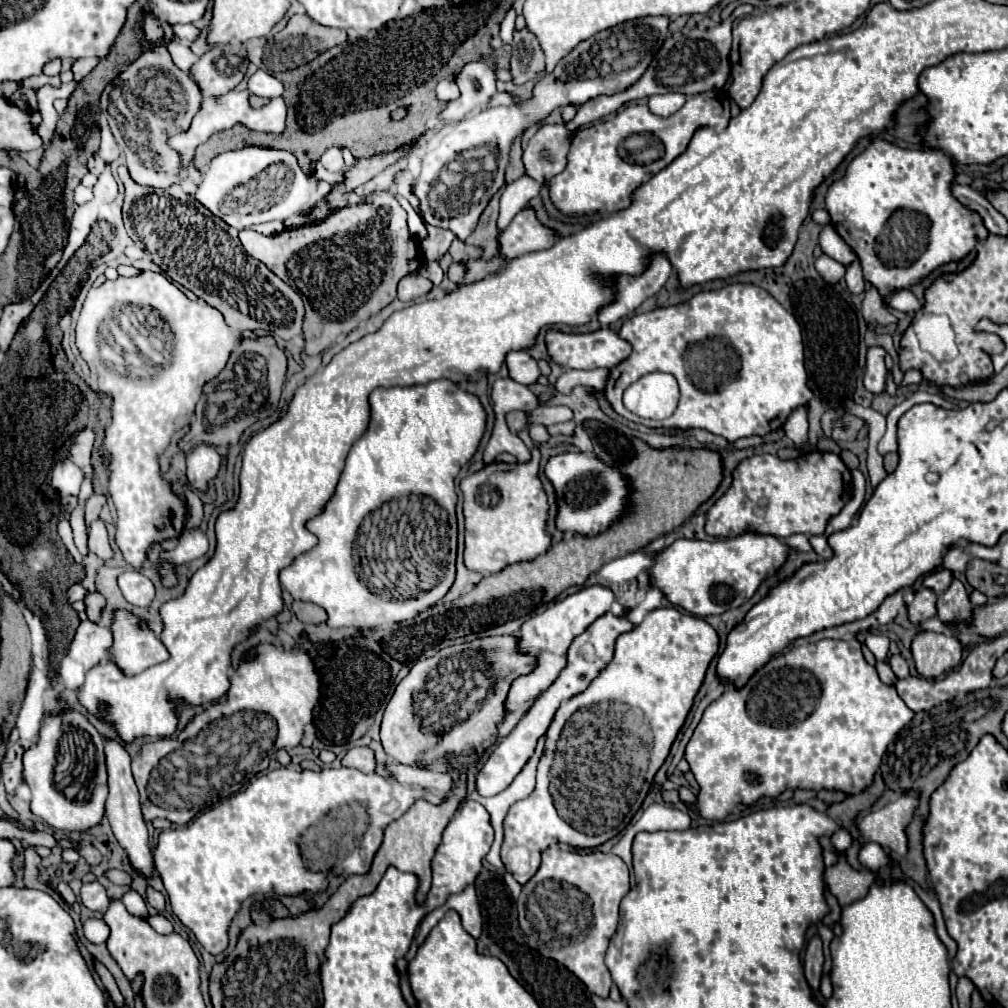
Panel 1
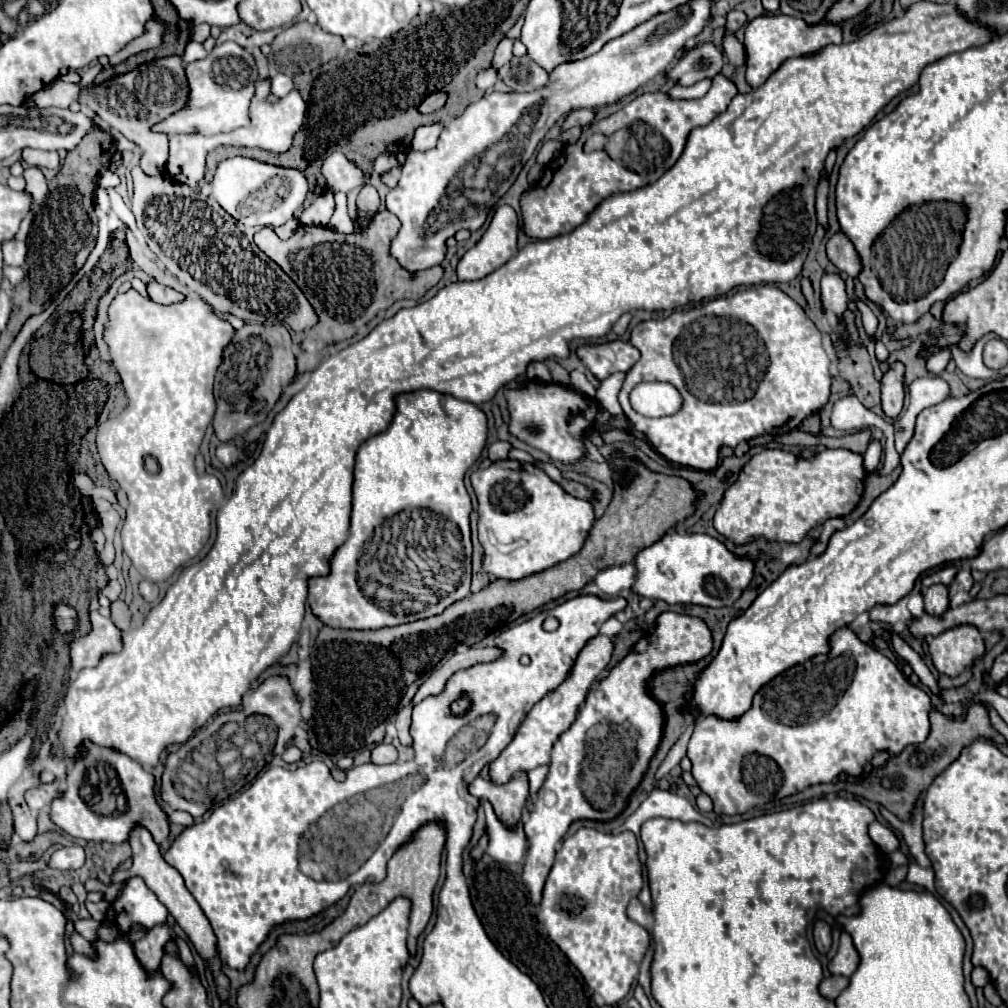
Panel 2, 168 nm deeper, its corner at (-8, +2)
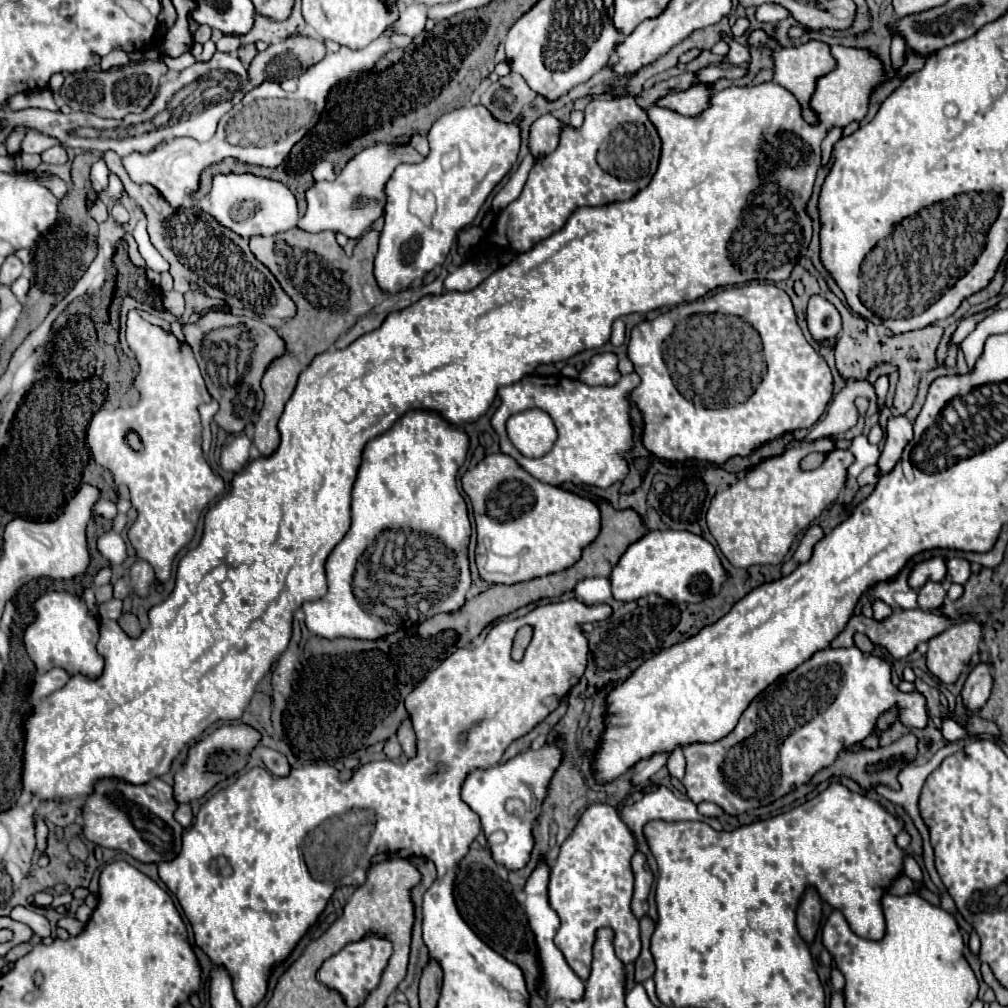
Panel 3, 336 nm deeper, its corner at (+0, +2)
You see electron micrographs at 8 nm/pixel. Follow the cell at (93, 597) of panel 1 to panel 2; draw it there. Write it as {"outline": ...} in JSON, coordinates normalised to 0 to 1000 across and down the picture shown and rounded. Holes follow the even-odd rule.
{"outline":[[[115,595],[109,599],[109,613],[119,625],[127,625],[129,621],[129,605],[121,595]]]}

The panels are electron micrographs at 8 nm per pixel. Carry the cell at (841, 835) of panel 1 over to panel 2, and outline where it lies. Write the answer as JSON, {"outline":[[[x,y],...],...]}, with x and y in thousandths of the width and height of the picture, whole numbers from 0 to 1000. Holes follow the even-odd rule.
{"outline":[[[865,815],[865,817],[861,819],[861,827],[863,827],[865,835],[867,835],[877,847],[887,845],[887,843],[891,841],[891,831],[887,829],[887,825],[885,825],[883,821],[875,819],[873,815]]]}

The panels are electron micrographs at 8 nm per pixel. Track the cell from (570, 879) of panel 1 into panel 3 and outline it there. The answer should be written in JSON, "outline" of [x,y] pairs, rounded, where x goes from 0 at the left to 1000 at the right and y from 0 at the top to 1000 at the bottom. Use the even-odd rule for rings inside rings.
{"outline":[[[589,798],[579,806],[569,825],[558,837],[556,849],[546,863],[546,899],[556,909],[556,923],[550,935],[575,972],[581,972],[585,966],[589,927],[597,919],[611,925],[609,940],[619,956],[625,956],[635,948],[635,913],[625,903],[629,885],[625,853],[629,845],[629,829],[613,810],[611,802],[603,798]]]}

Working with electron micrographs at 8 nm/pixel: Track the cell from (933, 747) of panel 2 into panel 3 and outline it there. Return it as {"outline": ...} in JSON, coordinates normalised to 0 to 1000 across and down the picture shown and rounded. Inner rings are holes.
{"outline":[[[899,728],[891,736],[879,740],[879,742],[871,742],[871,744],[851,744],[851,746],[847,746],[847,744],[835,744],[831,748],[829,756],[823,758],[821,762],[813,764],[804,774],[804,778],[810,780],[810,778],[813,778],[817,774],[825,774],[829,770],[843,770],[843,772],[851,774],[855,782],[863,782],[865,776],[875,776],[875,778],[881,778],[883,782],[891,784],[893,778],[889,774],[889,768],[893,766],[893,762],[897,762],[899,758],[903,758],[907,752],[909,752],[909,730],[907,728]]]}

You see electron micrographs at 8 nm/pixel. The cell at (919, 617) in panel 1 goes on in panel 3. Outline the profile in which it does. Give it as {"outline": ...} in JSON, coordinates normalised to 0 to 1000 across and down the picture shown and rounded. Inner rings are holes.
{"outline":[[[919,577],[913,585],[911,585],[911,601],[917,607],[927,607],[935,601],[938,593],[938,583],[933,577]]]}

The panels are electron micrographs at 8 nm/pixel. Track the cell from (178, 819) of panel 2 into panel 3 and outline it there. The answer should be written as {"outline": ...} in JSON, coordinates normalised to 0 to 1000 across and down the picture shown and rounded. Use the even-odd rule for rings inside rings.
{"outline":[[[179,798],[173,807],[175,814],[182,820],[187,821],[191,814],[190,802],[187,798]]]}

